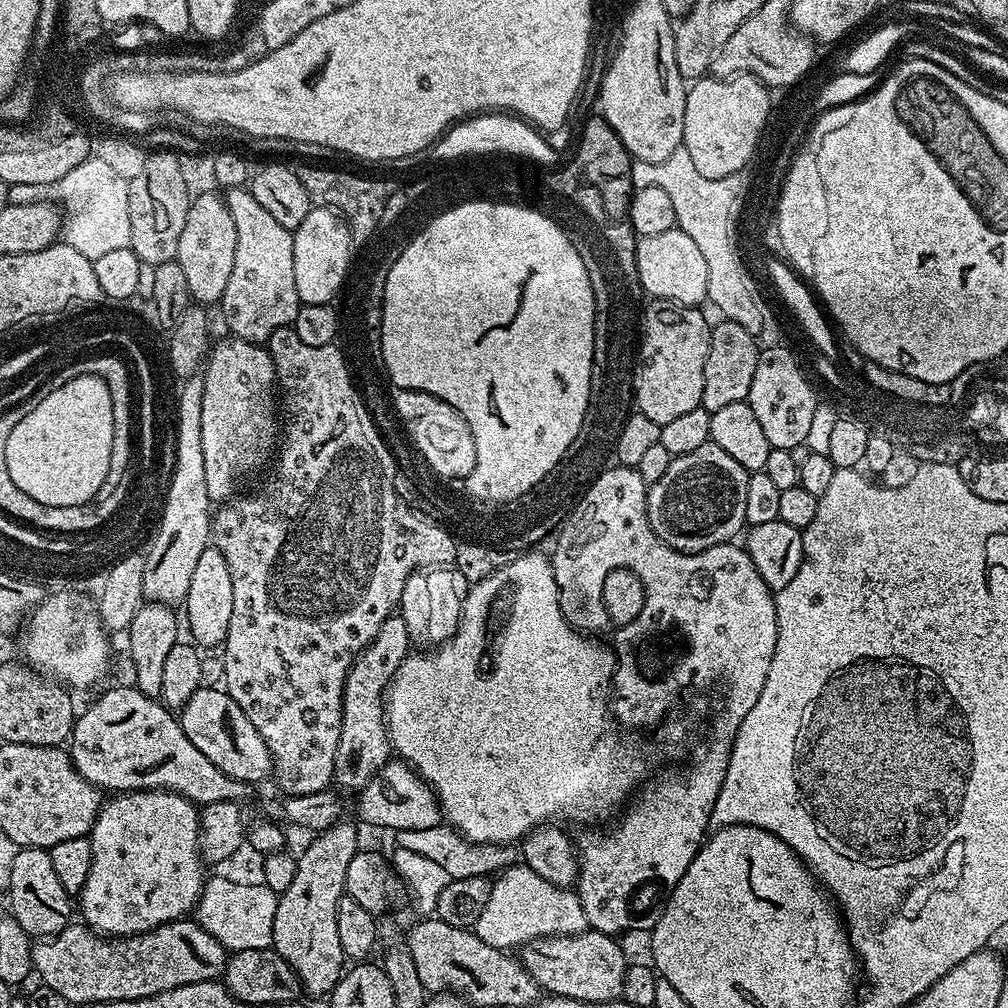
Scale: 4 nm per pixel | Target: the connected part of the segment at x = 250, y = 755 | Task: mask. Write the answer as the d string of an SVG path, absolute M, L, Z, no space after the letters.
M201 686L194 694L190 694L190 702L186 702L184 707L179 709L178 719L186 738L190 738L190 742L194 742L194 746L198 746L198 750L202 750L202 754L206 754L206 758L210 758L210 762L214 762L214 766L222 770L222 774L253 786L259 785L259 780L264 780L267 776L269 779L273 775L272 755L262 734L254 730L250 718L242 714L242 706L238 706L238 702L234 702L234 698L230 698L230 694L223 687Z

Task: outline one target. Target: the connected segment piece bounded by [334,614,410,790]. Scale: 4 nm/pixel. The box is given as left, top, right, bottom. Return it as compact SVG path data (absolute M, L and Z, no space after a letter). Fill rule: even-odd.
M394 614L382 622L382 630L378 630L374 642L370 642L370 646L352 661L352 668L344 678L344 717L336 751L334 780L337 785L341 784L341 789L367 788L393 755L392 741L388 739L384 687L397 679L402 662L409 655L406 622L400 614Z

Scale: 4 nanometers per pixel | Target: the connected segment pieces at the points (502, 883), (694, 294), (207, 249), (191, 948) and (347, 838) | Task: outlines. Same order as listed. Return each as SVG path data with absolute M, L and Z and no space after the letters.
M517 862L495 877L490 898L486 898L486 907L474 931L486 946L516 950L546 936L577 936L579 932L589 931L589 926L586 910L582 910L575 891L554 886L554 882L546 882L546 878L534 874L527 864Z
M680 227L666 230L663 234L641 236L636 242L637 277L640 287L649 297L671 300L674 304L700 306L708 299L706 290L706 258L698 251L694 238Z
M216 190L202 193L189 203L186 226L182 226L182 234L178 238L175 260L186 273L186 286L190 286L192 291L191 299L200 306L219 305L226 282L230 282L230 270L234 270L234 218L230 218L227 199L218 193Z
M185 918L163 924L137 936L115 938L105 938L93 932L87 925L72 922L58 935L35 941L31 950L31 962L35 975L41 978L39 981L45 987L57 991L73 1006L106 1006L115 1000L150 998L154 994L162 994L178 986L190 986L194 982L219 981L224 975L229 955L228 949L222 946L222 942L218 942L218 938L214 938L214 934L206 934L206 930L202 930L202 926L196 923L195 919Z
M344 823L331 824L325 832L319 833L305 846L304 853L299 853L296 861L294 882L290 882L290 887L279 893L276 901L272 947L290 965L294 974L298 974L301 989L307 995L309 992L312 996L327 997L335 990L336 983L346 971L346 957L342 950L342 941L338 938L336 904L341 896L345 895L346 866L350 866L350 858L354 858L358 844L356 844L355 826Z

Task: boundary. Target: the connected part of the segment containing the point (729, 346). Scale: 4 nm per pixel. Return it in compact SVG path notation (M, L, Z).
M721 319L719 323L713 323L710 328L710 342L700 399L700 407L710 413L723 410L734 402L747 401L750 382L754 382L754 370L758 366L758 358L761 354L761 349L756 348L757 337L745 327L726 319Z

